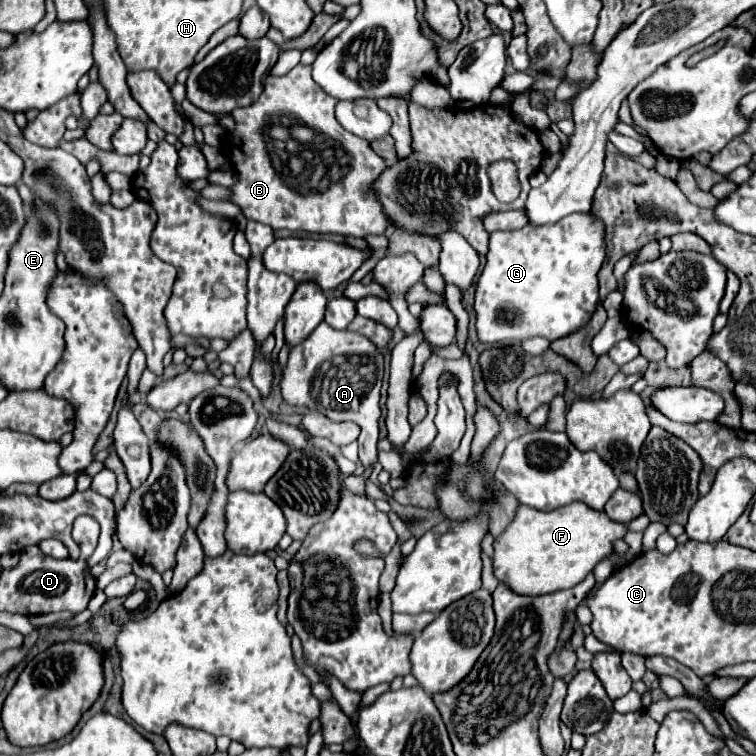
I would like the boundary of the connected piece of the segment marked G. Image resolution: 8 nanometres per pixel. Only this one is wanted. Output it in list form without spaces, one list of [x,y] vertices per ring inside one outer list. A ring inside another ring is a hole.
[[[576,212],[552,226],[524,226],[510,232],[492,232],[486,264],[476,282],[474,312],[476,334],[480,342],[500,340],[528,340],[528,338],[564,338],[584,328],[600,304],[598,294],[598,270],[606,260],[604,222],[592,212]]]

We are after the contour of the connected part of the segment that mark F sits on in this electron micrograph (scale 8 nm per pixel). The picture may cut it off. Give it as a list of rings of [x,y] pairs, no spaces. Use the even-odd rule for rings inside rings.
[[[572,502],[564,508],[552,510],[552,512],[538,512],[536,508],[528,508],[520,504],[516,508],[516,518],[506,526],[506,530],[496,538],[494,542],[494,556],[492,556],[492,568],[494,576],[508,584],[510,590],[516,590],[516,594],[524,596],[542,596],[552,594],[564,588],[576,586],[592,568],[612,552],[612,542],[622,538],[626,534],[626,526],[610,520],[604,512],[592,510],[584,502]]]

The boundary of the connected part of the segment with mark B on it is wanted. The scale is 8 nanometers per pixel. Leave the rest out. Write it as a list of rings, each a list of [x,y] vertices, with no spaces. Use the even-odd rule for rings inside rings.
[[[298,64],[296,68],[292,68],[286,76],[268,76],[266,78],[266,84],[264,84],[264,90],[260,94],[260,98],[252,104],[252,106],[246,106],[246,108],[236,108],[232,112],[234,120],[236,120],[236,130],[228,136],[224,134],[222,138],[222,150],[226,152],[226,156],[230,156],[230,160],[234,162],[234,168],[240,176],[240,180],[232,186],[232,202],[236,202],[244,216],[248,220],[256,220],[256,222],[264,222],[272,228],[288,228],[288,230],[306,230],[306,232],[318,232],[318,234],[342,234],[342,236],[354,236],[354,238],[364,238],[368,234],[384,234],[386,228],[388,228],[388,216],[384,214],[384,208],[380,206],[380,200],[376,198],[376,190],[374,190],[374,182],[376,178],[388,168],[386,160],[380,158],[372,148],[370,148],[370,142],[364,142],[362,138],[356,138],[354,134],[348,134],[340,122],[336,122],[336,114],[334,114],[334,108],[336,108],[336,98],[332,98],[330,94],[326,94],[312,78],[312,72],[310,72],[310,66],[302,66]],[[296,128],[308,128],[312,130],[314,138],[310,142],[302,142],[298,140],[296,136]]]

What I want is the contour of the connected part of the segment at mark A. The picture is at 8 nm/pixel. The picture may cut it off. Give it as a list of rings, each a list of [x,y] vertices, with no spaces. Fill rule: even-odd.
[[[320,322],[314,332],[290,350],[288,366],[280,382],[282,396],[290,406],[304,406],[334,422],[356,422],[360,426],[358,446],[364,466],[376,464],[376,442],[380,432],[380,388],[384,376],[384,354],[362,334],[334,330]]]

